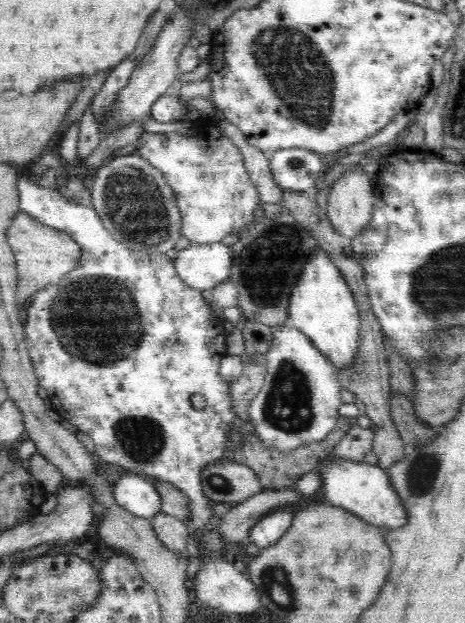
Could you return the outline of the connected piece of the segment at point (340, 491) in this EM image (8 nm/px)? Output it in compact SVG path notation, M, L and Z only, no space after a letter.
M331 452L324 453L323 459L317 462L317 471L323 479L323 490L325 502L336 507L343 507L347 511L356 514L359 518L383 526L385 530L401 528L407 522L407 510L403 508L403 502L399 499L395 487L391 485L389 474L378 464L369 465L365 462L353 462L338 458Z

